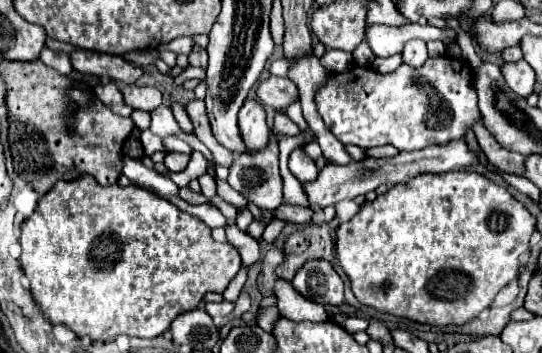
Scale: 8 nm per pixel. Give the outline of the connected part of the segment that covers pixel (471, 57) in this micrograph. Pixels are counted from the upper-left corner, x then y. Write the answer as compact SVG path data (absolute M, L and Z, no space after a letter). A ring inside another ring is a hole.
M448 17L445 20L448 27L453 28L459 34L457 44L459 44L461 48L463 60L465 60L473 70L478 68L483 63L483 60L481 61L480 56L476 53L473 40L469 33L462 30L458 21L454 18Z

